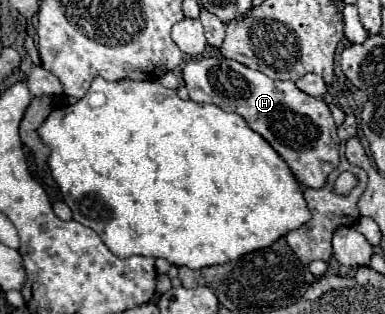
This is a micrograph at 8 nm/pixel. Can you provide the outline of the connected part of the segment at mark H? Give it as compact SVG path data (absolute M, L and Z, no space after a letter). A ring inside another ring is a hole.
M221 55L191 59L183 67L183 81L191 101L213 103L223 111L239 113L287 161L303 187L321 189L327 175L339 165L337 125L325 101L309 97L293 81L273 81L261 71L253 71L239 61Z

